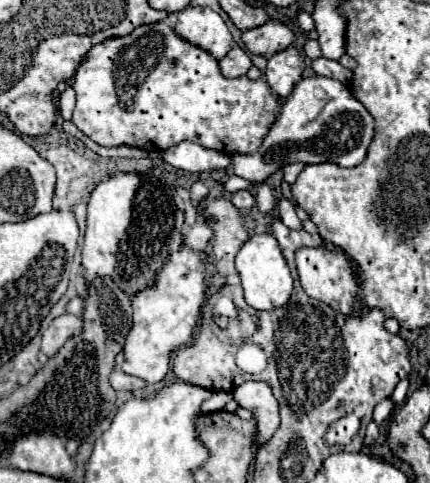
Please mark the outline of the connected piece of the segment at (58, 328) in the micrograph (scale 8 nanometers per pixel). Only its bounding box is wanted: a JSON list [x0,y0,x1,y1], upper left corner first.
[42,313,82,357]

